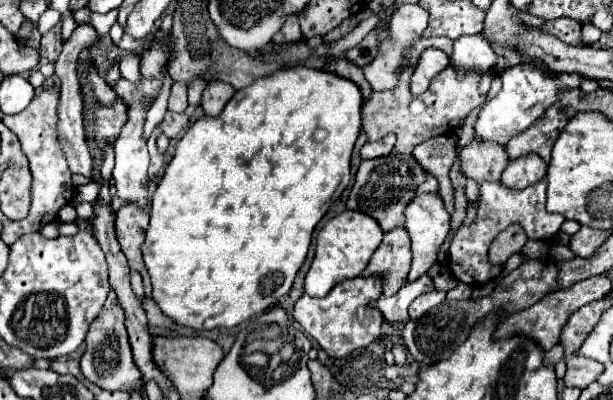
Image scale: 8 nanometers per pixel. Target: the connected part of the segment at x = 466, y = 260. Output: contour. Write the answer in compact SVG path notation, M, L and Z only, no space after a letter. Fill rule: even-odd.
M501 181L497 183L483 183L481 185L481 201L477 207L477 217L469 227L461 227L449 247L449 257L451 257L451 273L455 279L467 283L467 285L483 285L491 279L495 279L503 265L491 265L489 263L489 245L491 241L509 225L521 225L525 229L527 239L551 239L559 233L561 223L565 221L563 215L553 215L545 209L545 189L547 183L539 181L523 191L509 191L507 187L501 187Z

